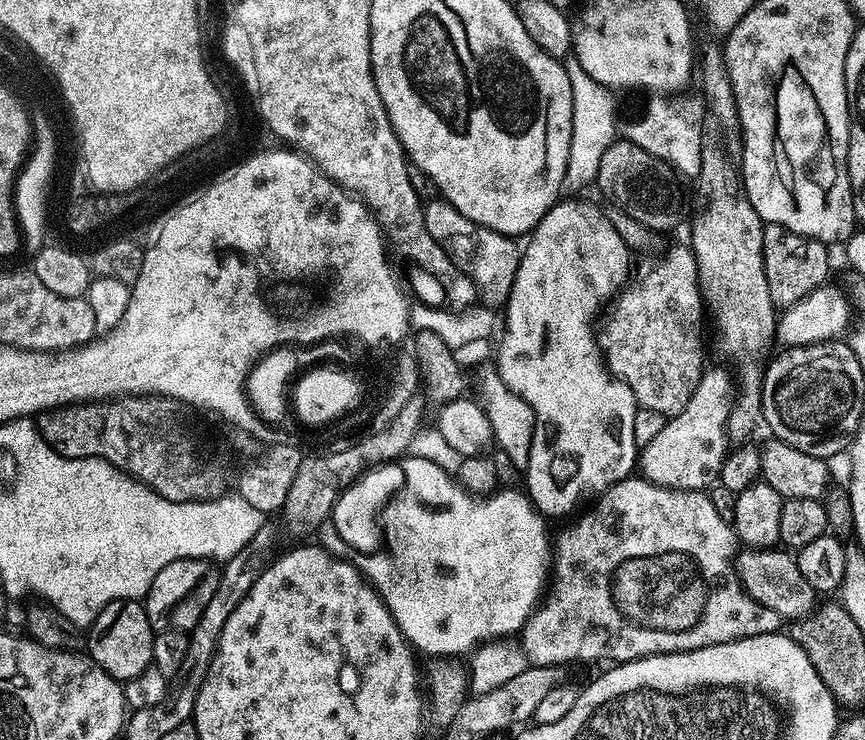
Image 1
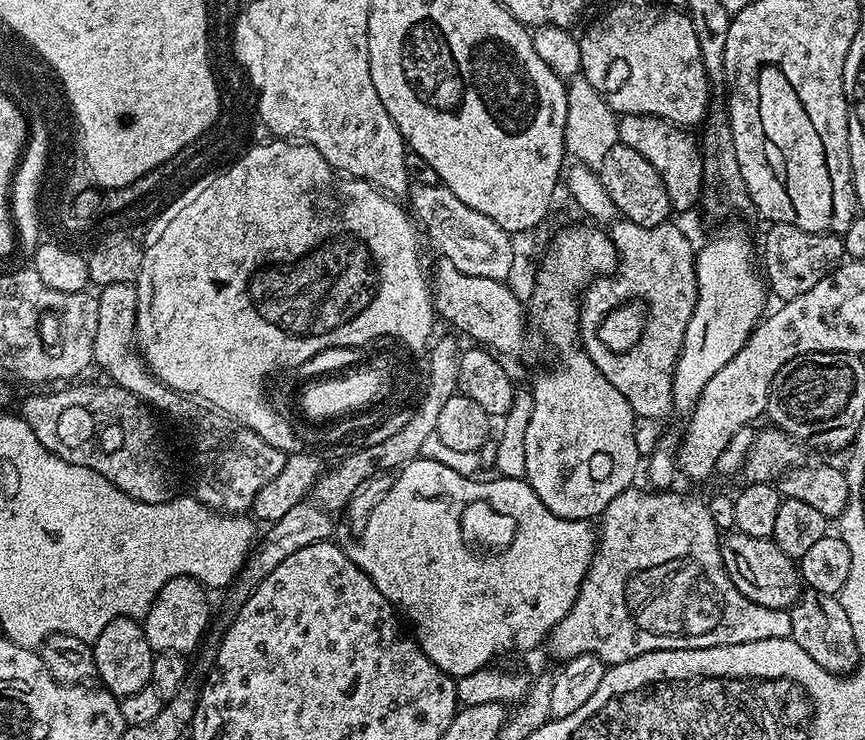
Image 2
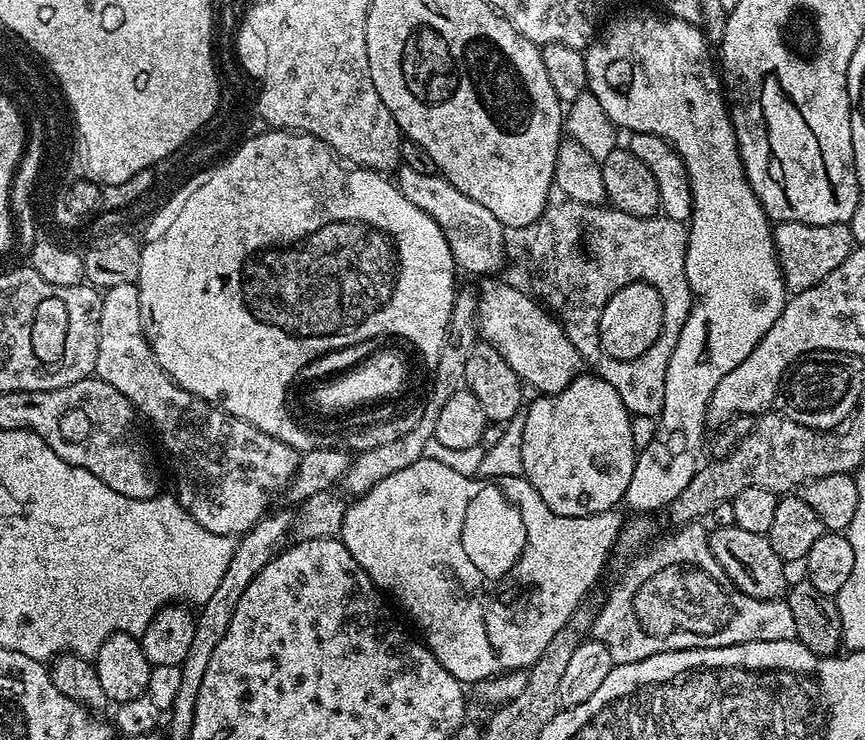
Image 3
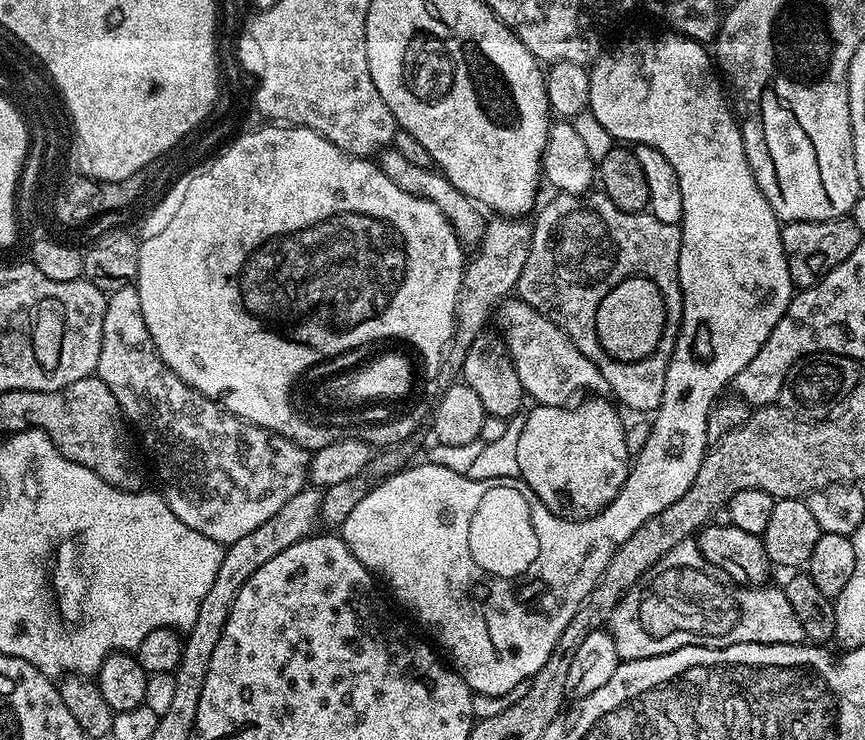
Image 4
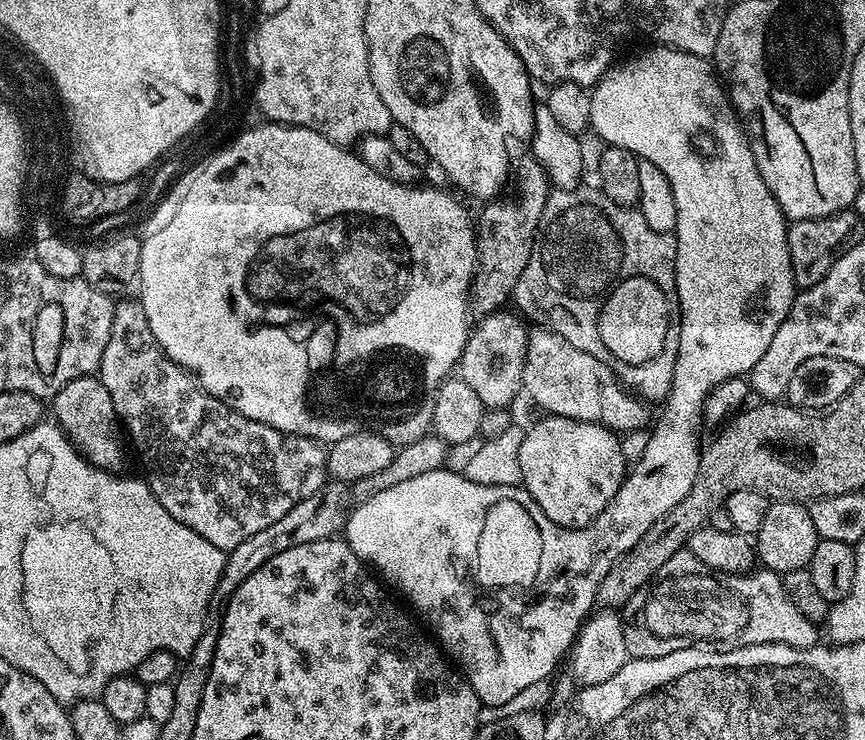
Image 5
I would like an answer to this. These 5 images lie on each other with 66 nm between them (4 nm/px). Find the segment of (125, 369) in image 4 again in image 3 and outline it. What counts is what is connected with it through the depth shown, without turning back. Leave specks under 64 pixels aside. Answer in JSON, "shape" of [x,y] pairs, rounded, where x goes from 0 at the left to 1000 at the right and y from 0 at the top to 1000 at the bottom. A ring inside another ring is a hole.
{"shape":[[[161,382],[121,389],[116,407],[118,430],[113,435],[110,507],[127,516],[127,522],[132,522],[136,532],[145,535],[165,566],[168,562],[185,582],[186,603],[199,615],[201,626],[208,627],[208,638],[213,642],[205,651],[201,669],[209,684],[229,705],[229,711],[238,711],[238,716],[243,716],[245,722],[269,727],[281,724],[308,696],[312,686],[310,680],[318,670],[323,672],[333,658],[342,638],[348,612],[331,603],[331,597],[321,597],[321,592],[312,592],[312,586],[303,586],[303,581],[289,576],[289,570],[267,562],[249,546],[220,532],[194,509],[183,484],[178,484],[178,473],[171,465],[171,450],[164,441]]]}

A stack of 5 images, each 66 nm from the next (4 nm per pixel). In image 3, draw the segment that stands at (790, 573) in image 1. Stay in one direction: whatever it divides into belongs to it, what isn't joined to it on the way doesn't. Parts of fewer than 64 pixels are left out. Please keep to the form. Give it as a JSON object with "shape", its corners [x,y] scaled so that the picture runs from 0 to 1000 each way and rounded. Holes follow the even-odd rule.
{"shape":[[[845,708],[838,714],[824,712],[818,722],[821,749],[835,765],[835,770],[846,782],[855,799],[861,800],[873,811],[899,811],[910,801],[913,793],[913,782],[906,774],[908,758],[895,749],[887,723],[873,724],[867,716],[858,716],[852,708]]]}

